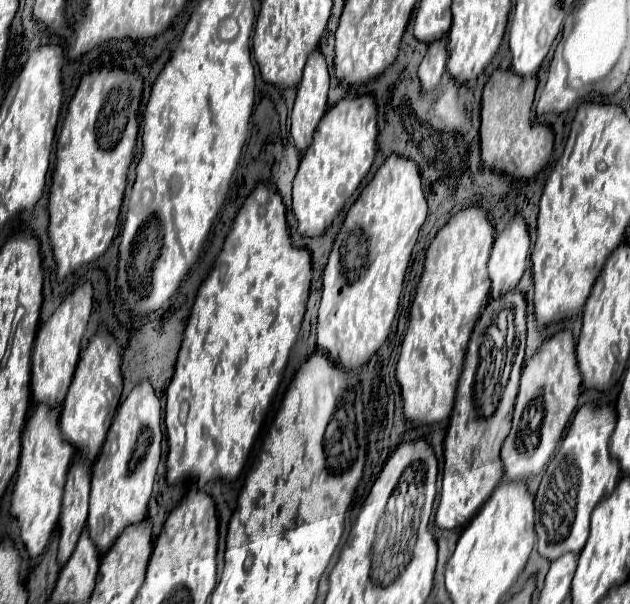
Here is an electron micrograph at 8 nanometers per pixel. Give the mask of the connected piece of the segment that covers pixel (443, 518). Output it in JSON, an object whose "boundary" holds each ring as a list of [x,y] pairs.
{"boundary":[[[515,289],[487,303],[467,347],[465,367],[461,373],[457,397],[455,397],[455,409],[451,413],[453,417],[449,423],[449,431],[445,435],[443,489],[441,489],[439,509],[435,513],[435,525],[441,529],[455,529],[469,523],[475,517],[475,513],[481,509],[481,505],[487,501],[487,497],[493,493],[499,479],[503,477],[499,447],[511,427],[511,415],[513,415],[513,403],[519,391],[523,355],[525,355],[525,295]]]}

